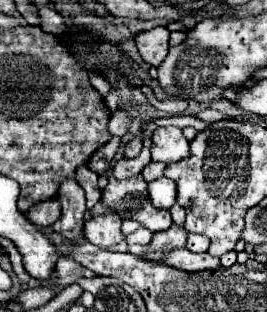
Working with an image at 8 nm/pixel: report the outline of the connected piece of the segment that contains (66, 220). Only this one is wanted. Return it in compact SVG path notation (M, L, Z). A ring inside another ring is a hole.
M63 180L57 198L61 202L63 214L53 224L53 230L57 230L63 238L71 242L83 240L84 216L87 210L83 188L75 180Z

